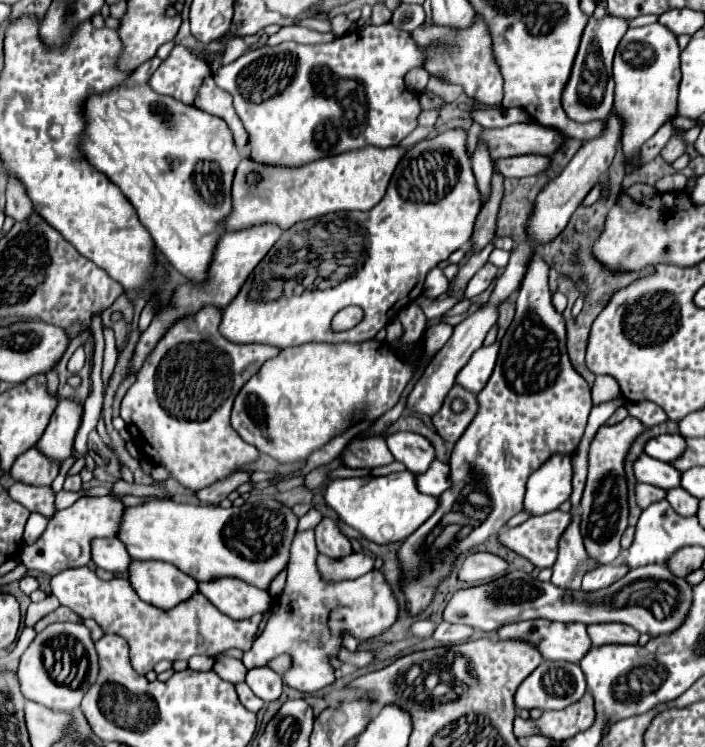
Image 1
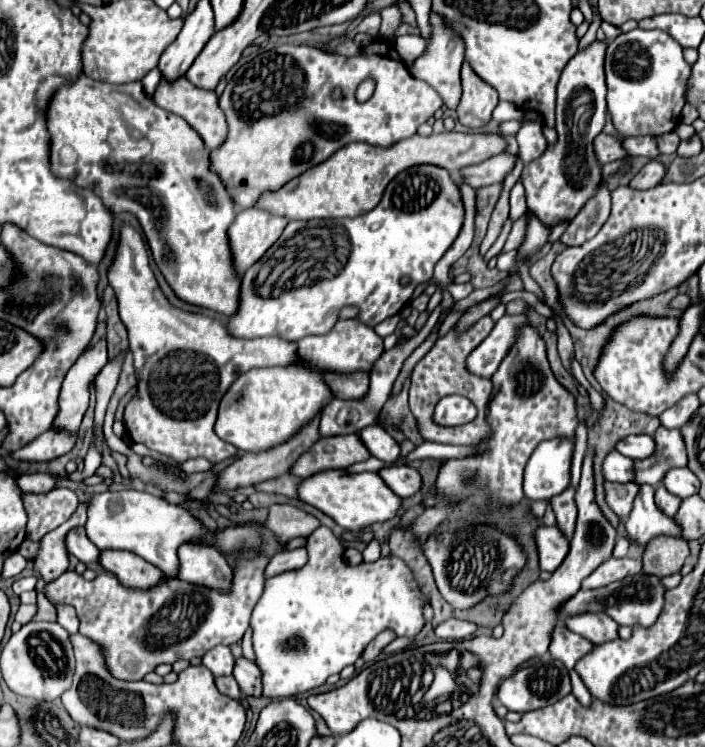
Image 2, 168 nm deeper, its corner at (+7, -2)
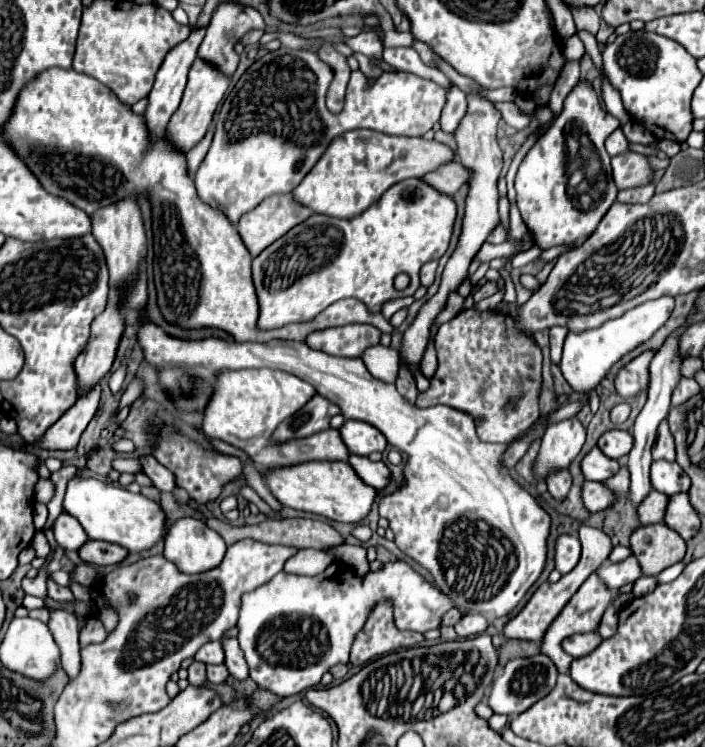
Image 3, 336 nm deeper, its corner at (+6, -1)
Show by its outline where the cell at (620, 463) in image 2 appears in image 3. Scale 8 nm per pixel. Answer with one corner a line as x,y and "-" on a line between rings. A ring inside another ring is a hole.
592,449
584,459
582,459
582,473
590,481
608,481
614,473
618,473
620,463
616,459
606,457
600,449

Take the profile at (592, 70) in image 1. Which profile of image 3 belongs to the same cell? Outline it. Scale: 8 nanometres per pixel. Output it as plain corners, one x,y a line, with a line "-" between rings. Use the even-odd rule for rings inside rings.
580,79
576,87
568,93
564,99
564,109
554,121
554,125
542,135
534,147
528,151
524,161
518,167
516,173
516,195
518,195
518,209
526,223
526,227
532,231
536,245
542,249
554,247
554,245
580,245
586,237
594,233
598,227
598,221
606,215
610,205
616,201
616,183
612,179
612,167
610,167
610,155
604,149
604,139
620,127
620,121
612,115
608,115
602,109
600,97
596,95
590,81

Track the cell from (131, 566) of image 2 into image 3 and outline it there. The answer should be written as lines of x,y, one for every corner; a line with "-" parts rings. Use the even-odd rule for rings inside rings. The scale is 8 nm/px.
88,541
80,551
80,559
90,565
118,565
128,557
128,551
120,545
106,543
106,541

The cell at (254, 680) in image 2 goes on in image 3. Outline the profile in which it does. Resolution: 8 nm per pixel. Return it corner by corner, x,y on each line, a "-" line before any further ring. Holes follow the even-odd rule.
222,639
224,643
224,653
226,653
226,667
230,671
230,675
238,681
246,681
250,677
250,671
248,671
248,663
244,659
244,653
238,645
238,639

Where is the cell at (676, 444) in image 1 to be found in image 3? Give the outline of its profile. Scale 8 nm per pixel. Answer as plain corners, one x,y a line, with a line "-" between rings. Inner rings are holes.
614,429
610,433
604,433
604,437
600,437
598,447
612,459
620,459
624,455
628,455
634,447
634,437
630,431
620,431

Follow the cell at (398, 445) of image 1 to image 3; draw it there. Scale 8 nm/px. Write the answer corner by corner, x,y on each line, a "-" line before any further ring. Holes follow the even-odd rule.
346,421
346,425
340,429
340,435
354,455
370,455
374,451
382,453
388,445
386,437
378,429
362,421

